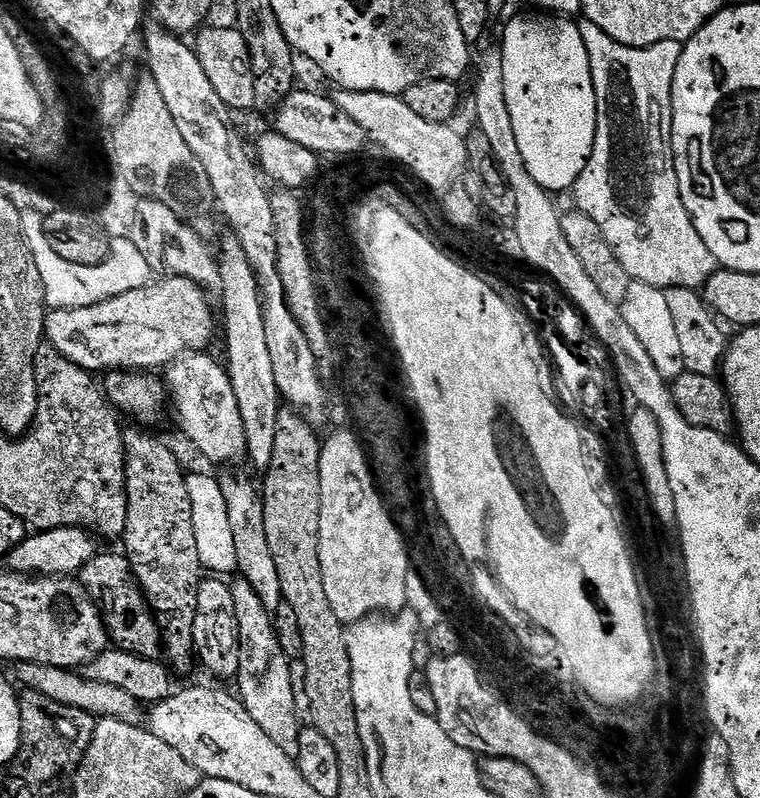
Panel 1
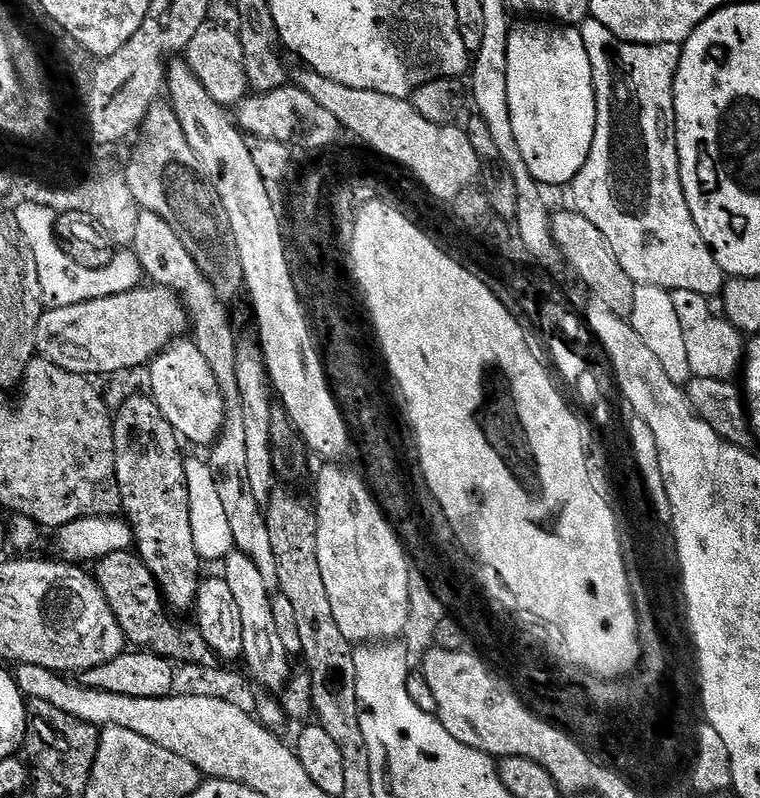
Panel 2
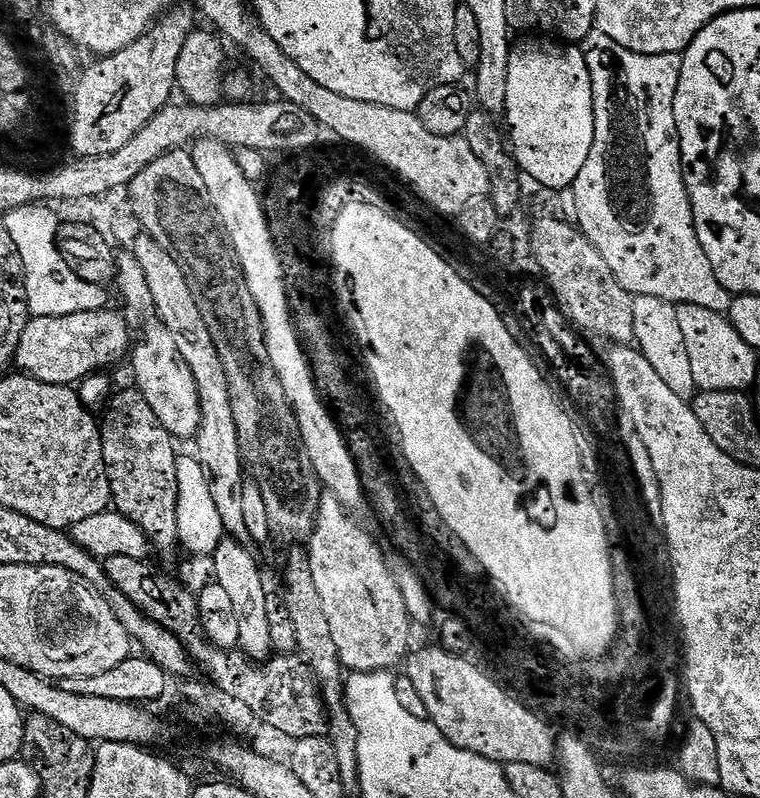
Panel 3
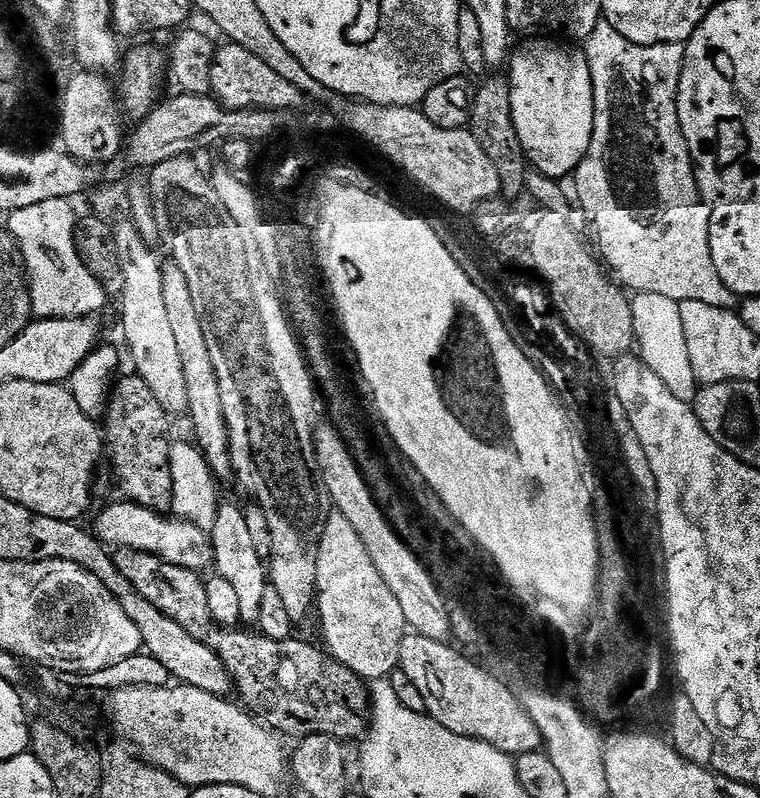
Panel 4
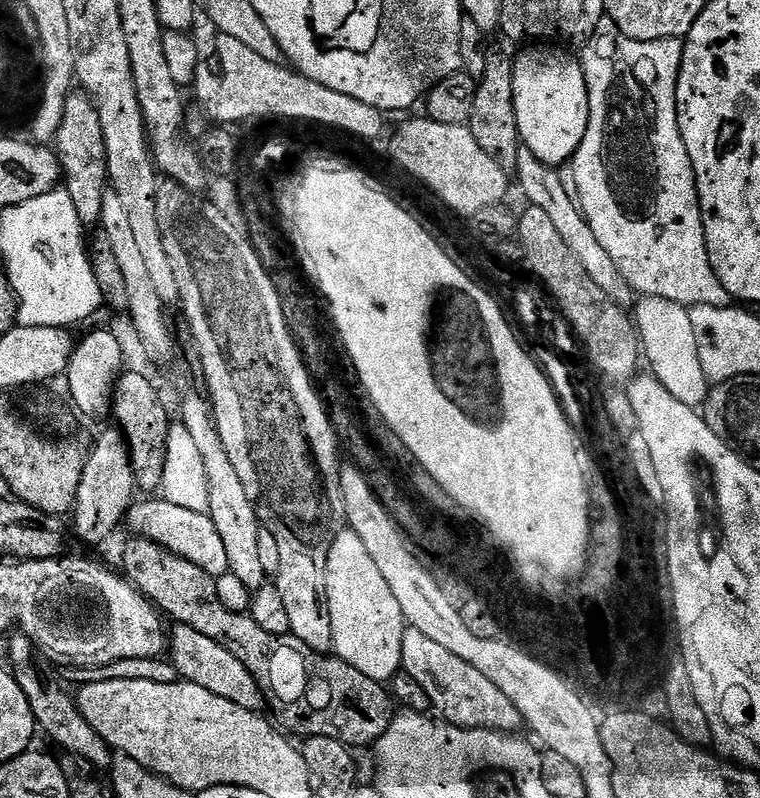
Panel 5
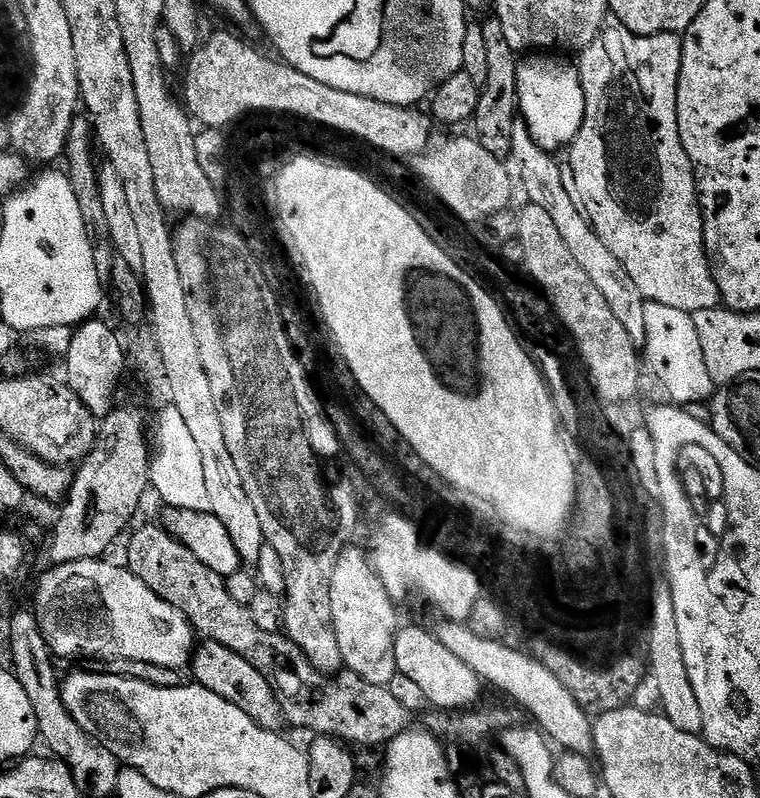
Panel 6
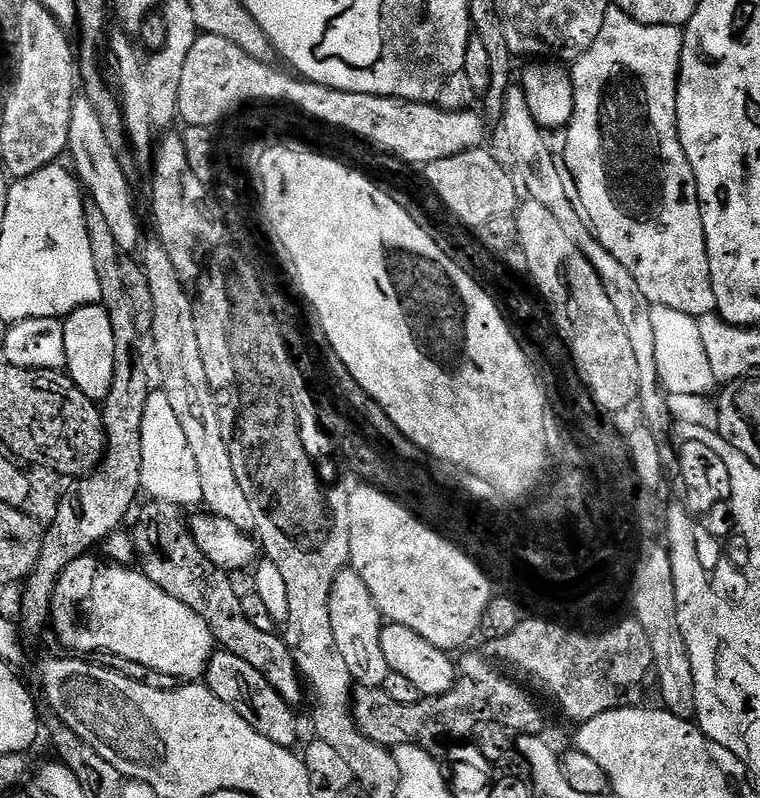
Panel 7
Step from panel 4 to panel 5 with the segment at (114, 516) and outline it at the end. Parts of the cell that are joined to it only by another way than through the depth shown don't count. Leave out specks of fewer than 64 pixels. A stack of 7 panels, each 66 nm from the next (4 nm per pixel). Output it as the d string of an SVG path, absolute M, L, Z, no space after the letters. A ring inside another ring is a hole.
M156 498L141 499L133 503L132 509L128 511L126 528L132 534L186 558L186 562L194 562L194 566L206 570L206 574L214 578L230 571L222 534L218 534L218 526L214 526L212 517L207 512L186 510L186 506L174 506L174 502L163 498L152 499Z

